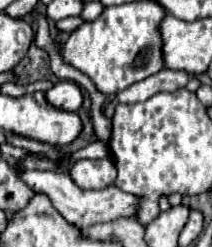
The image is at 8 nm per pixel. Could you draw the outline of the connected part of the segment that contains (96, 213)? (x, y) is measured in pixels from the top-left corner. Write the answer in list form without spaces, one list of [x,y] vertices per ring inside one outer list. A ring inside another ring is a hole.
[[[19,169],[21,179],[33,189],[33,191],[41,191],[45,193],[53,207],[73,225],[77,227],[91,227],[95,223],[109,223],[121,217],[133,217],[139,211],[139,203],[141,197],[139,195],[131,195],[131,193],[123,193],[119,187],[111,185],[99,191],[83,191],[79,187],[75,187],[75,183],[71,181],[69,175],[65,173],[55,173],[55,171],[27,171],[27,169]]]

